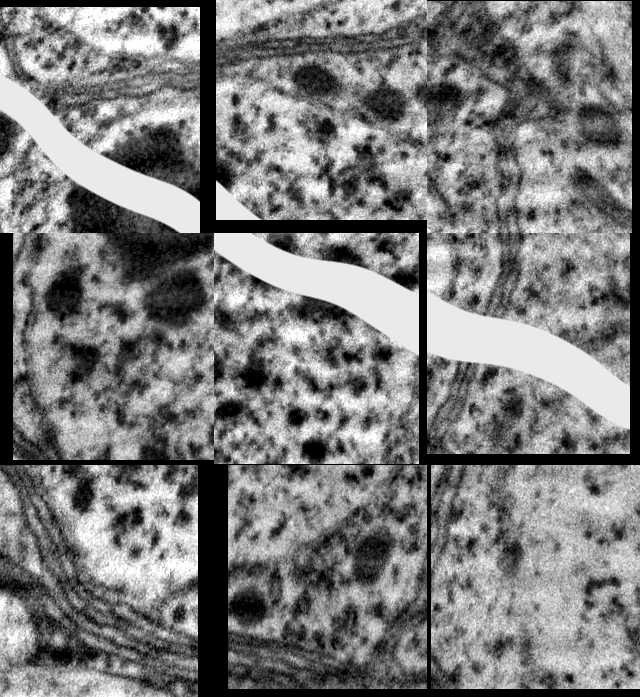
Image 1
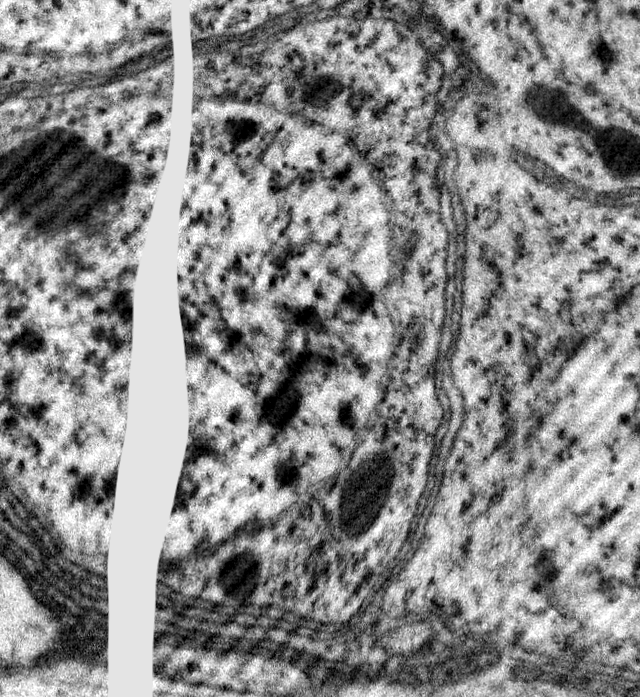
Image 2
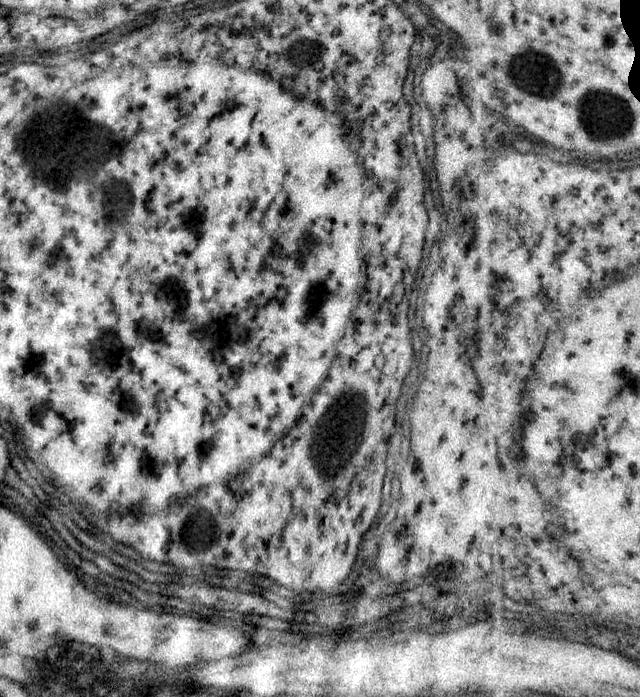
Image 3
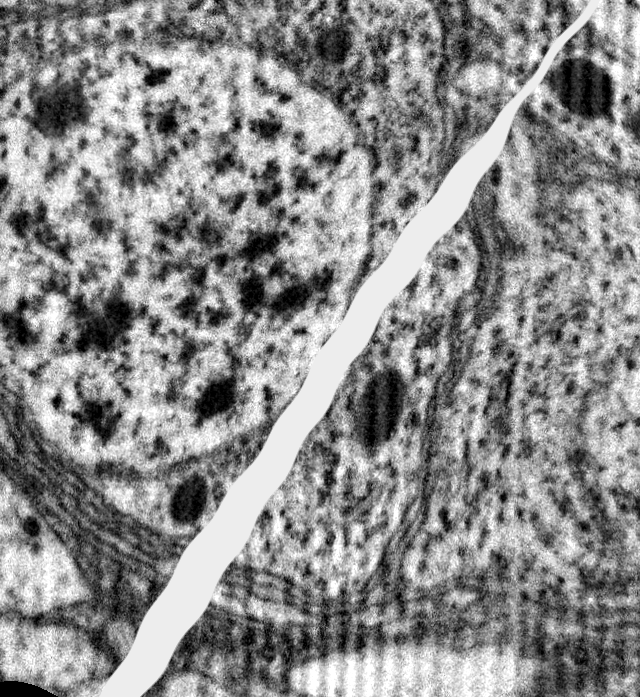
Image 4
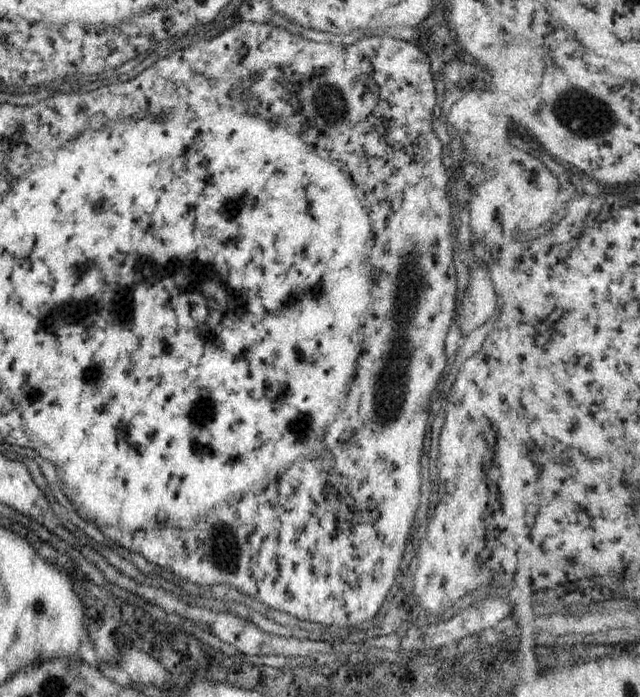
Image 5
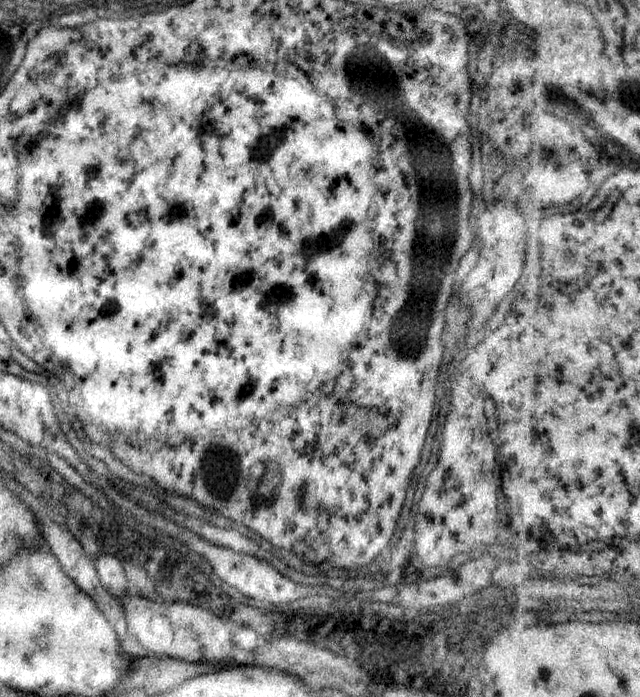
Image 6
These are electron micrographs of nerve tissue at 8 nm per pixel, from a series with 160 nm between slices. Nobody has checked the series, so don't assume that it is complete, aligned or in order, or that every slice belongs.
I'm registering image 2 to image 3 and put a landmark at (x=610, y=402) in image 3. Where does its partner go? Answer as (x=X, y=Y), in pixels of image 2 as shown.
(x=638, y=447)

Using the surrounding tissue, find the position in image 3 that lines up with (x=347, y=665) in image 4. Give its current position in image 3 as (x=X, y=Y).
(x=330, y=663)

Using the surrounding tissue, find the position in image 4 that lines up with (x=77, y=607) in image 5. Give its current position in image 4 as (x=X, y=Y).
(x=40, y=540)

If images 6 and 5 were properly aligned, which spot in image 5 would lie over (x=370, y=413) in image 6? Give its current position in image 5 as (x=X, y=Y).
(x=360, y=459)

